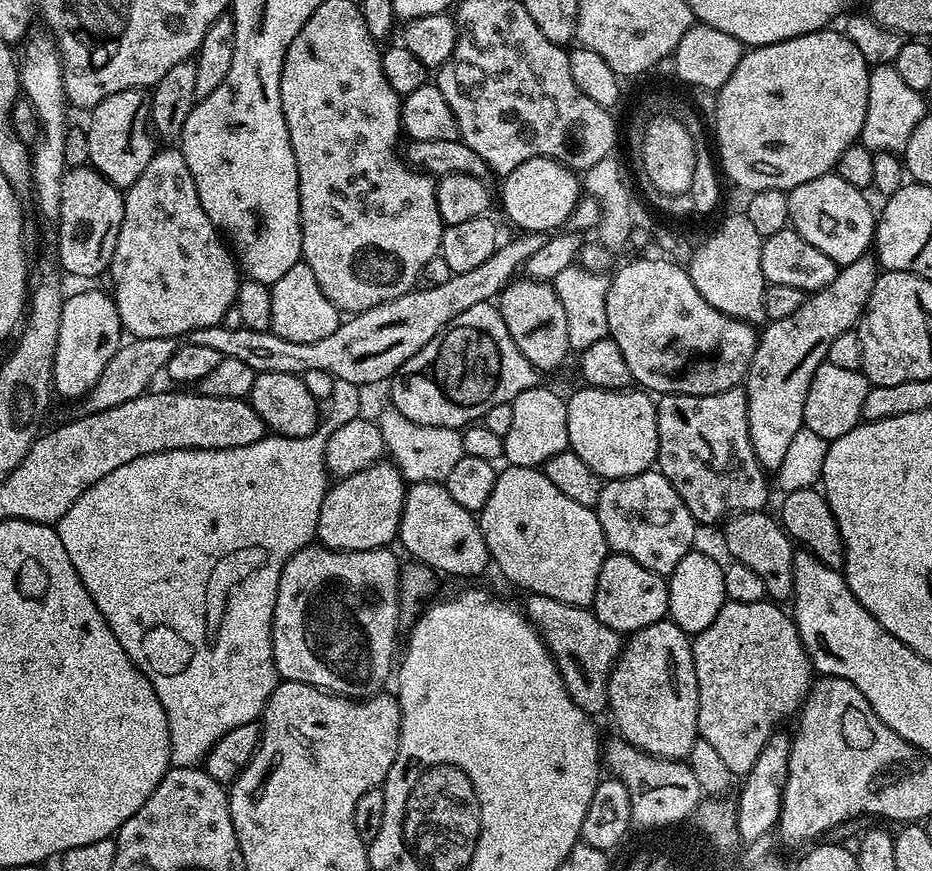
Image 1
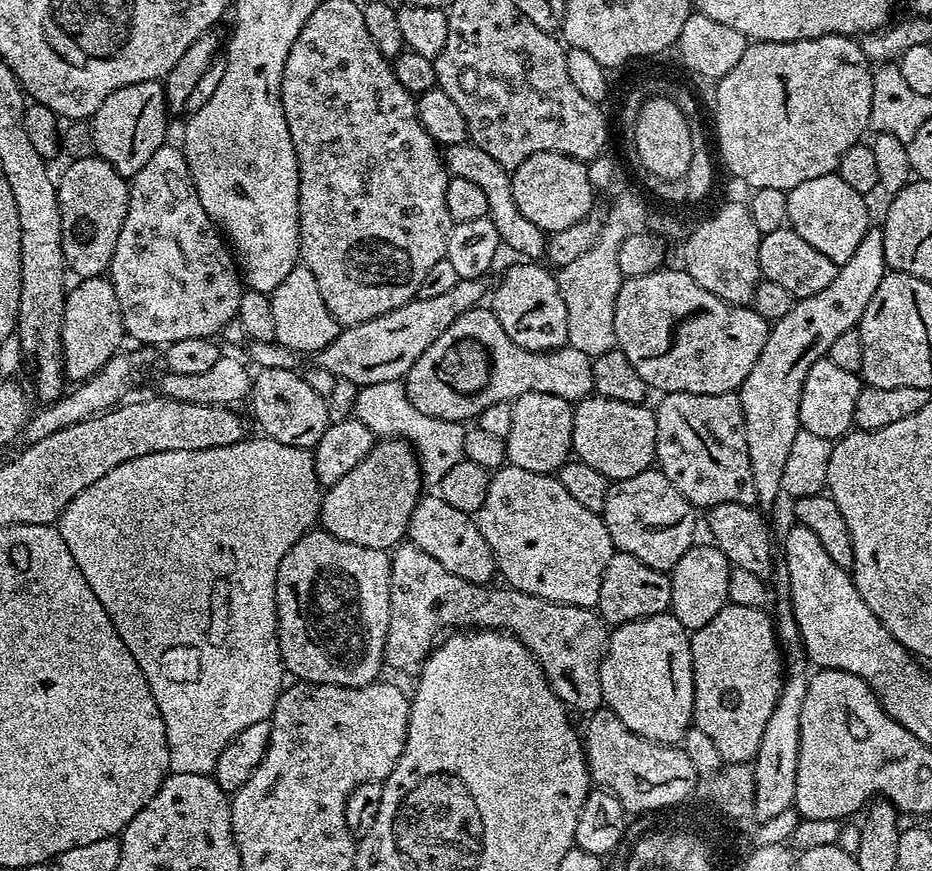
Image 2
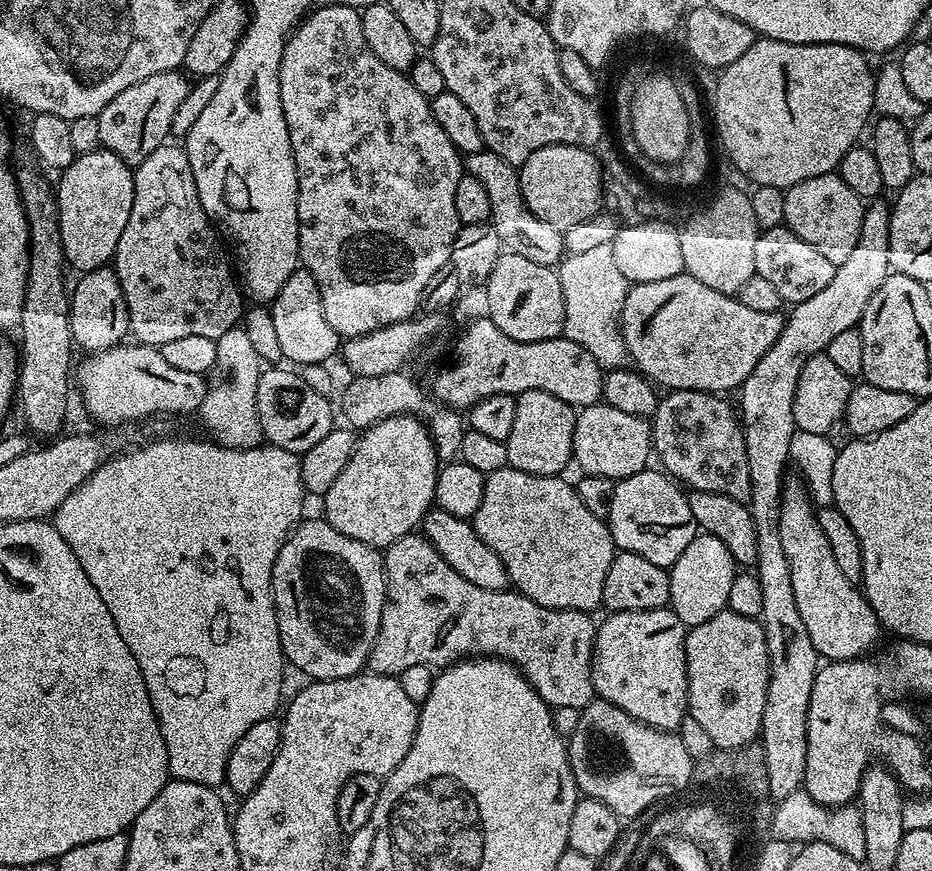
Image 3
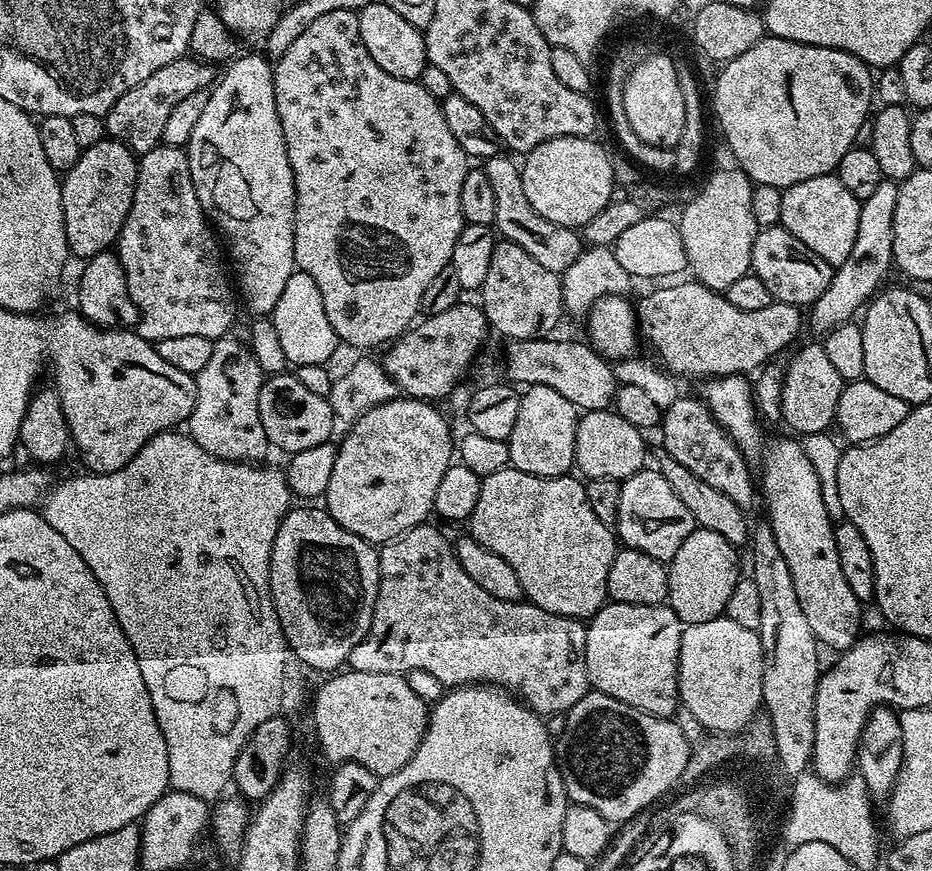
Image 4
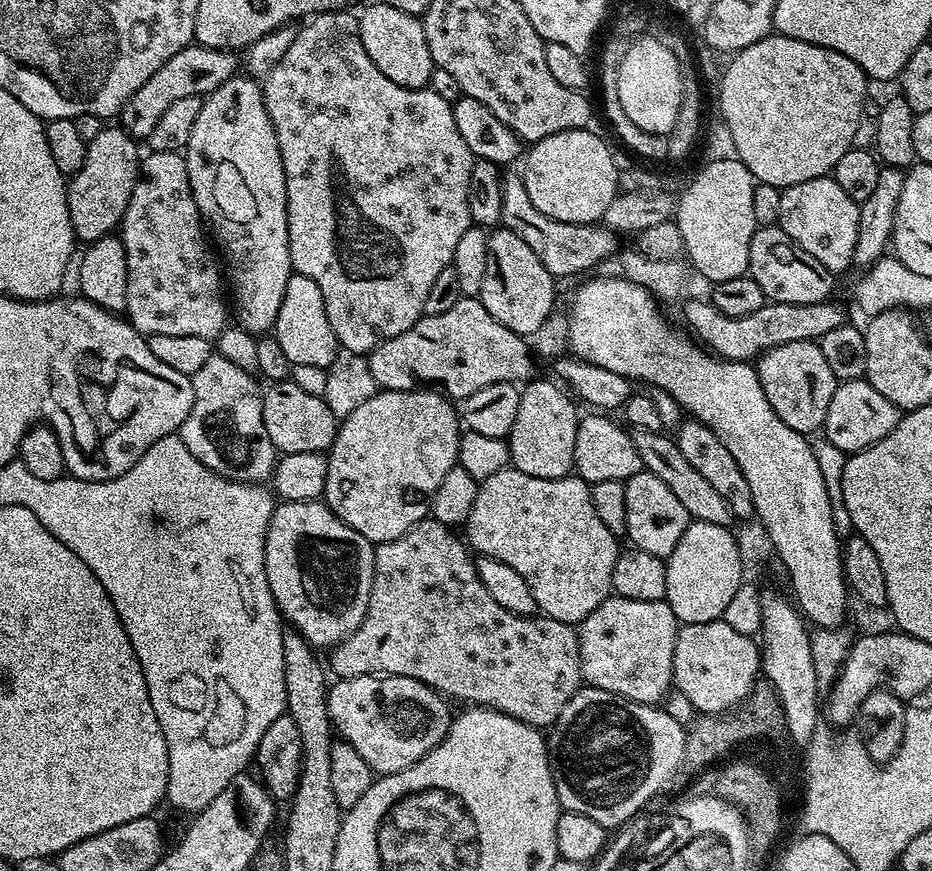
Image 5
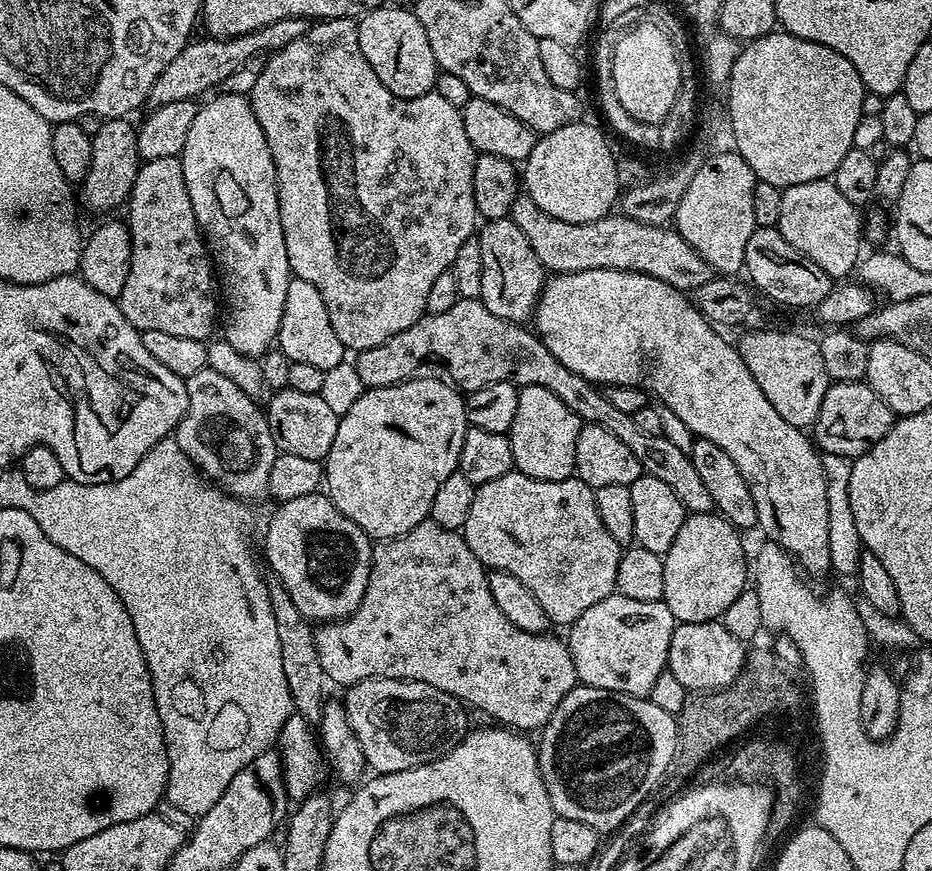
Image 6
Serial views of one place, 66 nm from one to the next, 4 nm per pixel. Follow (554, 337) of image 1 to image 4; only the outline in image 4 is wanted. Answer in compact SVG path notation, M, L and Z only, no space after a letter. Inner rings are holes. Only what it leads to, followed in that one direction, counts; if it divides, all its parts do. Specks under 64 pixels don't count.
M503 238L497 239L494 254L490 254L490 271L478 293L493 333L501 332L508 340L539 340L556 328L560 316L565 315L560 276L534 262L522 246Z

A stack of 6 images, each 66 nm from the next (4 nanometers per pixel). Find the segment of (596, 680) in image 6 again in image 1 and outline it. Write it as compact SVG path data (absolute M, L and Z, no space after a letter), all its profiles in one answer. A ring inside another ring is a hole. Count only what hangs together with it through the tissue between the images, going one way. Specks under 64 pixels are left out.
M670 618L631 633L623 641L620 656L608 679L608 706L621 737L635 748L663 760L684 760L698 738L698 678L692 661L692 640Z

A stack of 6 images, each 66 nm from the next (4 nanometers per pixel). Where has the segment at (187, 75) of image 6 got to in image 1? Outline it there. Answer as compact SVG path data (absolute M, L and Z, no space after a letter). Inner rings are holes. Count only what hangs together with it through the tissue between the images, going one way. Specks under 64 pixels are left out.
M131 88L110 94L91 109L92 116L86 123L90 154L88 164L103 174L113 186L126 190L138 182L138 174L146 170L150 158L158 150L157 141L150 127L148 106L150 96L145 89Z

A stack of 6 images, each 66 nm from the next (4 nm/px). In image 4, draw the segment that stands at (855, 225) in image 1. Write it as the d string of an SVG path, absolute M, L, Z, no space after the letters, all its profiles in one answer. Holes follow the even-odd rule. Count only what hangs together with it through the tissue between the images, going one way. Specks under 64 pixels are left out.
M834 174L819 176L818 178L806 178L806 182L798 182L794 186L782 191L782 218L780 224L787 232L794 234L802 246L814 250L818 258L822 258L827 264L838 266L846 262L846 257L850 255L850 249L854 247L854 238L858 235L858 210L860 200L842 186L842 182Z

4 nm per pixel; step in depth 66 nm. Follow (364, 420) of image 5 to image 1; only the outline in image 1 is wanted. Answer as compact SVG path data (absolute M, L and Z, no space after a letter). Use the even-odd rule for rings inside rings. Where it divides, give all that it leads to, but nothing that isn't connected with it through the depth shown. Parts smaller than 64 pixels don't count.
M374 463L366 470L358 470L358 474L337 479L329 487L322 510L318 510L316 527L316 540L323 547L336 552L357 552L382 548L397 539L406 481L394 463L384 463Z

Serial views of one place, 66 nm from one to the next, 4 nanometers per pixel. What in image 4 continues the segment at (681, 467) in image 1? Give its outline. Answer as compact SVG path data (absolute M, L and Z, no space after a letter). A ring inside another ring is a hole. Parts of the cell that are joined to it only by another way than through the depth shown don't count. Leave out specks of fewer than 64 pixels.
M684 394L674 402L674 406L663 409L663 432L663 451L672 456L674 462L682 462L686 470L698 474L698 478L714 486L714 490L722 490L726 498L734 498L740 508L751 509L752 499L757 499L758 496L753 469L738 450L738 446L724 433L724 427L717 422L703 399L696 397L695 400L694 397Z

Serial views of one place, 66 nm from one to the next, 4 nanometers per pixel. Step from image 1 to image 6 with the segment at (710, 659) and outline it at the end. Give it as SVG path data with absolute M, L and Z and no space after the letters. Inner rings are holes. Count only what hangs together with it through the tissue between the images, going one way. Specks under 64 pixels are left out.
M707 620L706 622L677 623L674 634L670 638L667 671L682 682L682 686L692 694L718 692L730 687L740 677L746 659L745 645L730 630L726 630L723 622Z

